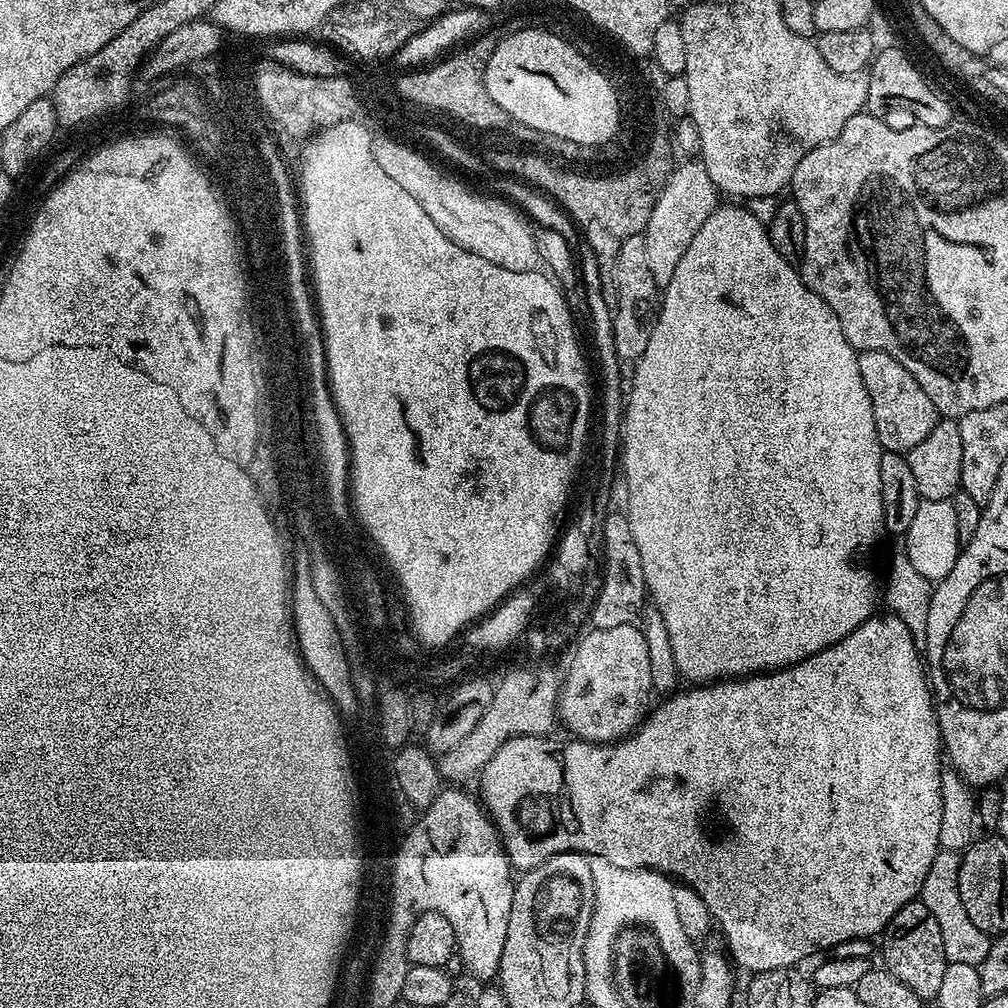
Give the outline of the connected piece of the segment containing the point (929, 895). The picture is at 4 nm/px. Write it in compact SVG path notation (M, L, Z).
M941 849L937 852L934 861L930 864L930 871L923 882L919 897L920 902L938 920L938 926L942 931L943 950L946 951L948 962L961 962L979 967L989 952L992 940L978 926L975 926L974 922L970 921L970 916L962 904L957 886L957 870L960 868L960 864L961 853L959 851Z

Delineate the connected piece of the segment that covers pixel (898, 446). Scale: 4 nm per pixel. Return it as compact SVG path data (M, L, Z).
M866 350L858 355L858 370L866 390L870 394L870 406L874 410L874 430L878 430L878 442L885 452L906 454L926 439L934 430L938 413L926 390L918 386L918 378L890 354L882 350Z

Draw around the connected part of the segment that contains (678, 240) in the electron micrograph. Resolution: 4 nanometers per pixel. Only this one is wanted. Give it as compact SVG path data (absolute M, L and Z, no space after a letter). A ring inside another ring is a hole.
M684 162L682 166L673 167L672 177L662 190L658 202L650 216L650 222L643 235L646 254L648 255L648 269L657 285L666 286L670 282L677 262L686 254L698 230L712 212L718 207L718 189L711 181L710 175L700 162Z

